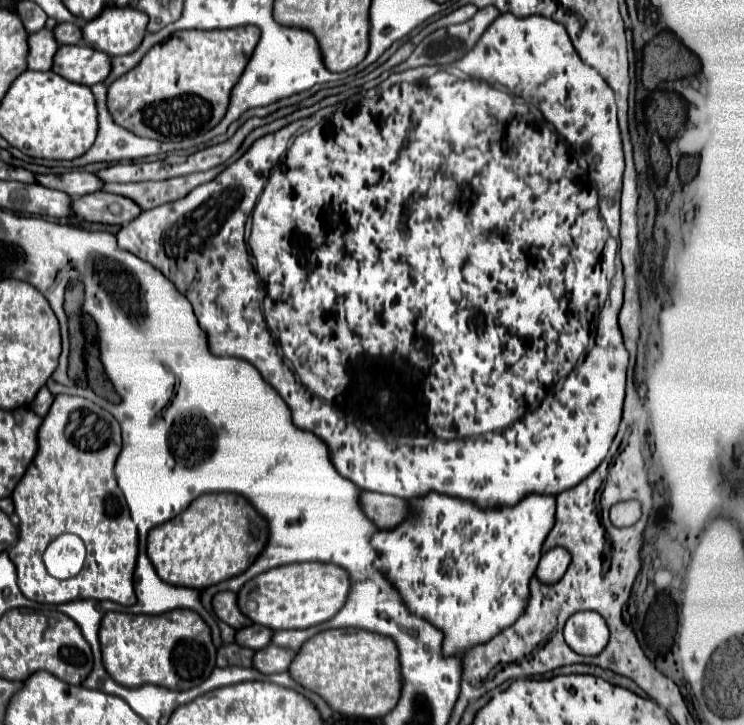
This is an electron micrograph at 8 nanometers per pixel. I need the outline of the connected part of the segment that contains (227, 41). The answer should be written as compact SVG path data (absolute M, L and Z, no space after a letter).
M256 26L184 30L182 36L156 44L132 72L126 72L108 88L108 110L116 124L144 138L180 142L204 134L224 118L230 92L240 80L258 40L260 30Z

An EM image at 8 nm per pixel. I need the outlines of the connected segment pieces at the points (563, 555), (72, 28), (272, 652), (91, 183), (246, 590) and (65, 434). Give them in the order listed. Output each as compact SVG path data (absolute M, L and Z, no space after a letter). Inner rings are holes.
M558 546L558 548L552 548L552 550L548 550L548 552L544 552L542 558L540 558L540 564L538 564L538 568L536 568L538 580L544 580L546 584L556 582L556 580L562 578L564 572L568 570L570 560L572 560L572 556L568 554L568 550L560 548L560 546Z
M58 24L54 30L56 40L60 40L60 44L76 44L82 40L82 28L78 24Z
M270 644L268 648L262 648L254 656L254 668L264 672L264 674L274 674L274 672L286 672L296 656L296 650L282 648L276 644Z
M68 172L68 174L46 174L46 176L36 176L36 180L46 186L46 188L54 188L54 190L62 190L68 196L76 198L76 196L86 196L92 192L102 190L104 182L92 174L92 172Z
M286 564L246 582L244 588L238 592L238 606L252 622L264 624L272 630L310 628L334 618L346 604L348 592L350 576L344 568L336 564Z
M60 394L54 398L54 404L50 412L44 416L42 426L38 430L38 454L12 494L16 514L20 516L20 536L14 548L10 550L10 558L14 560L14 566L18 570L18 586L26 598L40 604L66 604L74 600L112 600L122 606L128 606L134 596L136 604L134 568L138 558L138 530L130 518L130 510L114 476L114 464L120 450L120 424L108 410L80 396ZM66 532L80 536L86 544L88 554L84 570L80 570L78 576L58 580L46 572L42 554L54 538Z

